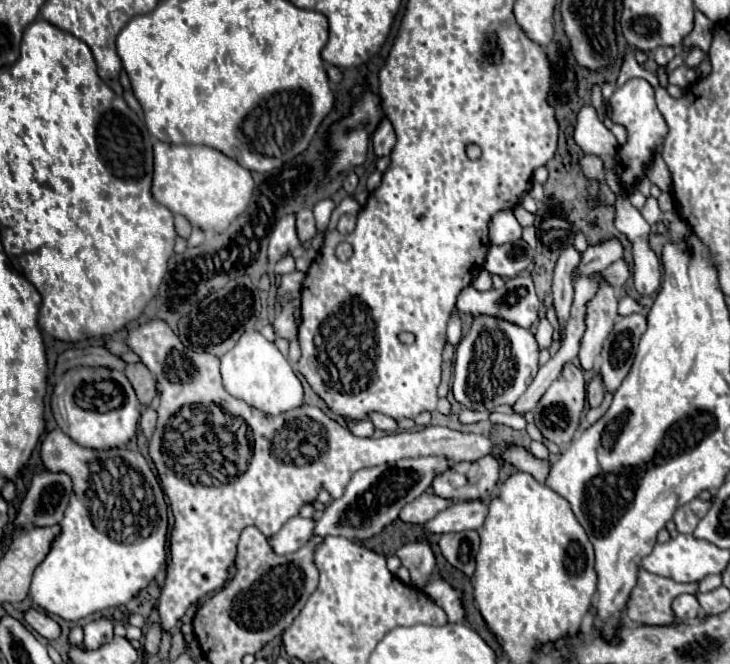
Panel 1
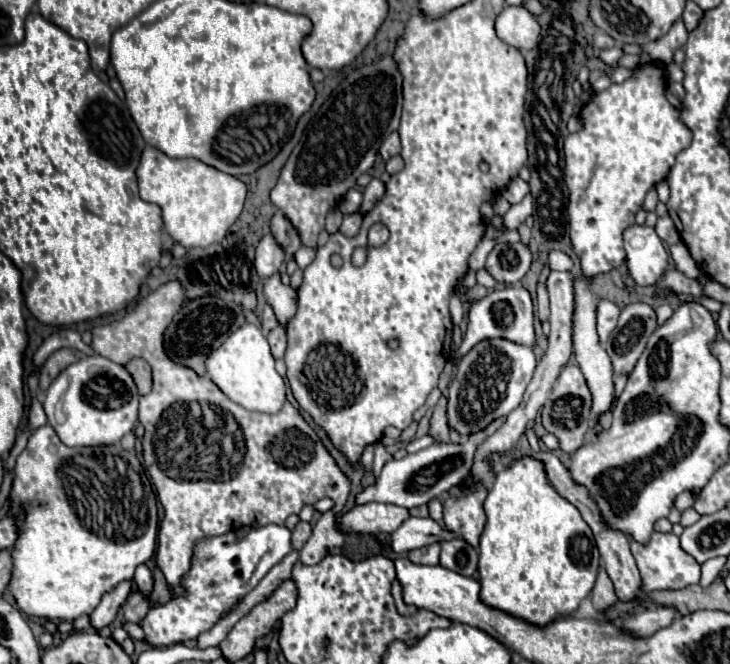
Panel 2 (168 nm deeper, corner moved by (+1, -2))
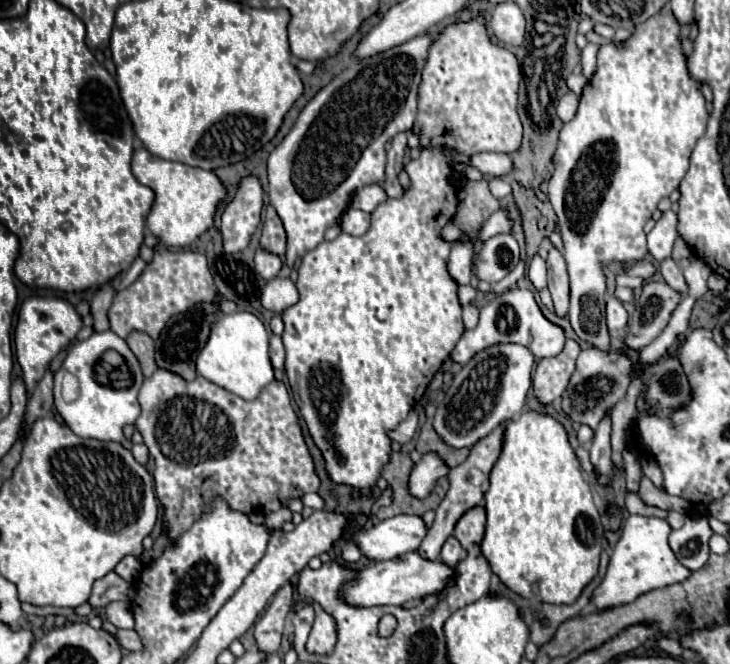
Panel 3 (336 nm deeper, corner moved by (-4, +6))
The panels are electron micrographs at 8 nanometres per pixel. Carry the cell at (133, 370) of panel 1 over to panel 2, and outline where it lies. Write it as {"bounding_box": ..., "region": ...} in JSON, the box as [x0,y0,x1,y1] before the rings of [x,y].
{"bounding_box":[126,358,152,396],"region":[[[132,358],[128,364],[126,364],[126,370],[130,372],[130,376],[134,378],[136,386],[138,386],[138,392],[142,396],[146,396],[150,390],[152,390],[152,374],[150,374],[150,366],[146,360],[142,358]]]}

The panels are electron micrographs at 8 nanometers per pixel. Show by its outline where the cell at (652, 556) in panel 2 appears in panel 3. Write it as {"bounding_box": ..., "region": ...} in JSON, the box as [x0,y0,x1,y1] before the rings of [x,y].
{"bounding_box":[589,516,691,610],"region":[[[629,516],[627,518],[623,526],[623,534],[619,542],[615,544],[613,554],[609,558],[607,574],[591,594],[589,602],[593,604],[595,610],[623,606],[627,602],[633,602],[639,594],[645,594],[647,590],[683,582],[691,574],[685,566],[677,562],[675,554],[671,552],[667,544],[669,532],[671,528],[663,518],[655,518],[655,516]]]}

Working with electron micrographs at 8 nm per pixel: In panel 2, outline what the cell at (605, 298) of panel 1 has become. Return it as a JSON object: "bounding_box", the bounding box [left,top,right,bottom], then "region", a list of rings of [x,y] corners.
{"bounding_box":[596,300,620,344],"region":[[[598,300],[598,306],[596,306],[596,328],[598,328],[598,336],[600,336],[602,344],[608,340],[610,332],[614,330],[614,326],[618,322],[618,316],[620,316],[620,308],[614,302]]]}

